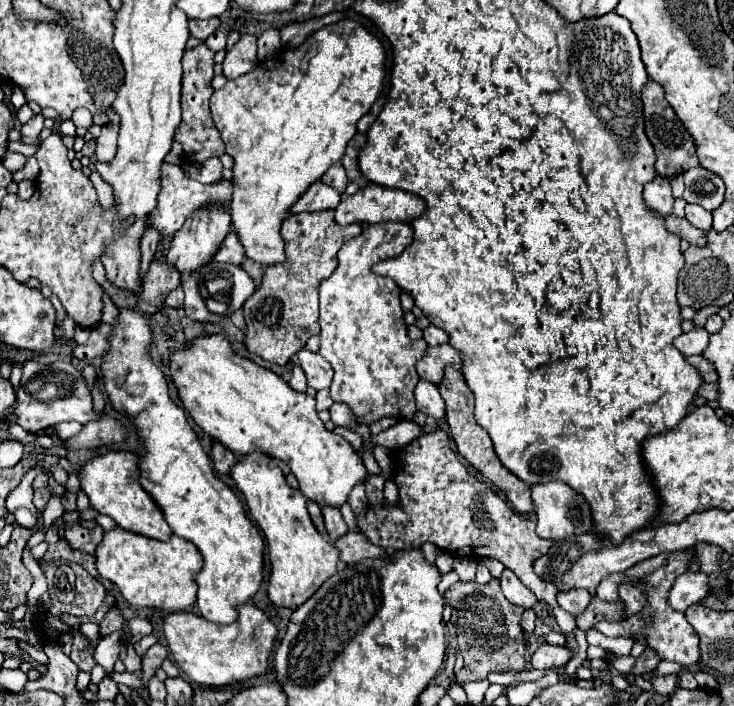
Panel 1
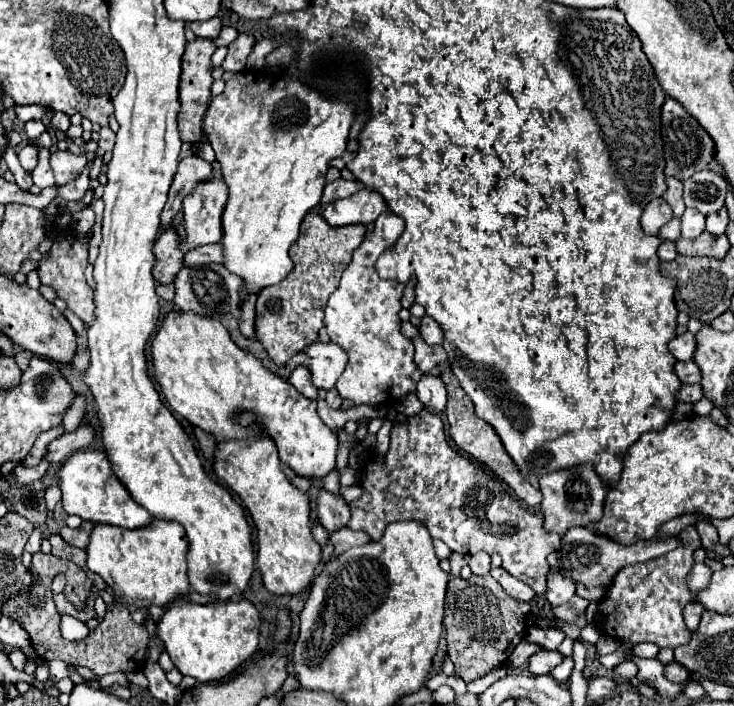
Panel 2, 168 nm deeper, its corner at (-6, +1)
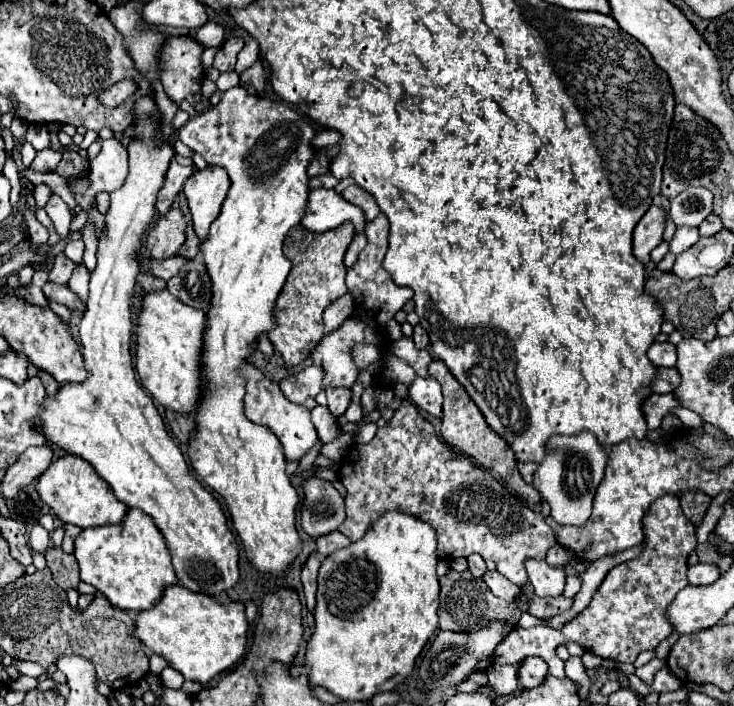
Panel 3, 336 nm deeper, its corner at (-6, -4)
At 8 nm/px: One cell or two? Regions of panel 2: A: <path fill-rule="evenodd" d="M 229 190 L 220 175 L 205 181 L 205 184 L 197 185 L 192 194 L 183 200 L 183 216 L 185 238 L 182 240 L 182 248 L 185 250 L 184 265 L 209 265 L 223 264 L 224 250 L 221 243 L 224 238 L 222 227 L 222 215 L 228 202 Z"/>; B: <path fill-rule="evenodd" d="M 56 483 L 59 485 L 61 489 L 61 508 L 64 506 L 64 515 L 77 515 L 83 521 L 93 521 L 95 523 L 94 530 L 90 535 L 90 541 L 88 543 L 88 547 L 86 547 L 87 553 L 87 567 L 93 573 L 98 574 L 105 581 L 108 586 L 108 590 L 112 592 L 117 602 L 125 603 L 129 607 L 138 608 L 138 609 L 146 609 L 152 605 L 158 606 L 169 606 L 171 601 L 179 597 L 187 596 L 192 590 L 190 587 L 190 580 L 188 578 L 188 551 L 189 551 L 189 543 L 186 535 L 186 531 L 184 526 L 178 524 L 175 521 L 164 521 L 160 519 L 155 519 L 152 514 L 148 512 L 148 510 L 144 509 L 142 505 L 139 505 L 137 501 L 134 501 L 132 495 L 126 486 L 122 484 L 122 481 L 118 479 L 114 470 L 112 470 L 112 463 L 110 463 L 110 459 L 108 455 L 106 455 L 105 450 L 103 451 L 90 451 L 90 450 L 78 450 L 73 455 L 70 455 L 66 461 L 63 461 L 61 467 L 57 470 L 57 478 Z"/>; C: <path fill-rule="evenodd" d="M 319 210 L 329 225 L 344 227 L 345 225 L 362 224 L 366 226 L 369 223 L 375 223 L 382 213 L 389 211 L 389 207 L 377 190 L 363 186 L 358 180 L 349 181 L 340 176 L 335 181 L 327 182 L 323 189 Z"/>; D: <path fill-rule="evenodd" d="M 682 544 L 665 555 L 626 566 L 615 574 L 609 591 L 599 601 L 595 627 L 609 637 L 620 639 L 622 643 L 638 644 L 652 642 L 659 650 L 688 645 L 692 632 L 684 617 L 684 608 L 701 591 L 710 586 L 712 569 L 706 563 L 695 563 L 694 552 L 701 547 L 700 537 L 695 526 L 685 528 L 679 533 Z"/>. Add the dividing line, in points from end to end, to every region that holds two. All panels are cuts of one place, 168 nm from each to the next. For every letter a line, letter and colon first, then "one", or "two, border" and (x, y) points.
A: two, border (220, 242), (203, 244), (185, 252)
B: two, border (155, 520), (149, 525), (139, 528), (125, 528), (104, 523), (95, 524)
C: two, border (363, 187), (341, 198), (320, 207)
D: two, border (695, 563), (687, 576), (688, 590), (693, 598)

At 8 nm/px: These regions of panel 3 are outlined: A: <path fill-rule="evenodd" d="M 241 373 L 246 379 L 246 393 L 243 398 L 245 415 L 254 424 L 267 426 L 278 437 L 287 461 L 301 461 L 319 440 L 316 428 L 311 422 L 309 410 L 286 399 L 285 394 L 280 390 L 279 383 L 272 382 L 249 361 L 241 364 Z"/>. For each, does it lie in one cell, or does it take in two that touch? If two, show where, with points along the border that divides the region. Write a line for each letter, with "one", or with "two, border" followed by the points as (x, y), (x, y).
A: one

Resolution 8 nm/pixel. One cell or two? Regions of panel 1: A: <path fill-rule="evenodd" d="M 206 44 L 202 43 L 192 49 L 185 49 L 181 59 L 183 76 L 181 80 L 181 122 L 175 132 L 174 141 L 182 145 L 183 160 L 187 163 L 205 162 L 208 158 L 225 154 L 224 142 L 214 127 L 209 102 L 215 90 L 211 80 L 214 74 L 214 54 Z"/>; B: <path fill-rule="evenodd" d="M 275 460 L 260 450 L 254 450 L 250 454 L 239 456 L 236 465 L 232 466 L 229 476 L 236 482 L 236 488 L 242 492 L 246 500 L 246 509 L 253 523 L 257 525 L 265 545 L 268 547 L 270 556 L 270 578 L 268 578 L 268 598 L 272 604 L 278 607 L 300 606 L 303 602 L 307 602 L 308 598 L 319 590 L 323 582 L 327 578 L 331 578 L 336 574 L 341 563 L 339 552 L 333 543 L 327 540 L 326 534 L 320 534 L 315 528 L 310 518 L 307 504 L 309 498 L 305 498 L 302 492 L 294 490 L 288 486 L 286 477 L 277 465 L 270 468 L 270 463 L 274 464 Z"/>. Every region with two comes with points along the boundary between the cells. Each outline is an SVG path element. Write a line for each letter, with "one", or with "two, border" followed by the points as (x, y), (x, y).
A: one
B: one

